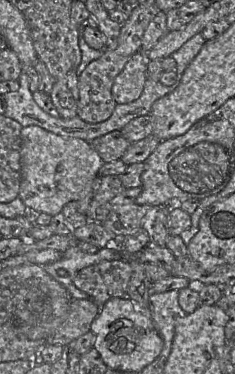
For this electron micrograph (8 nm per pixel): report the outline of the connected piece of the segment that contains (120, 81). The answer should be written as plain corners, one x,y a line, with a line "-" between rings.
136,52
116,76
112,96
117,104
128,104
138,99
148,78
147,54

